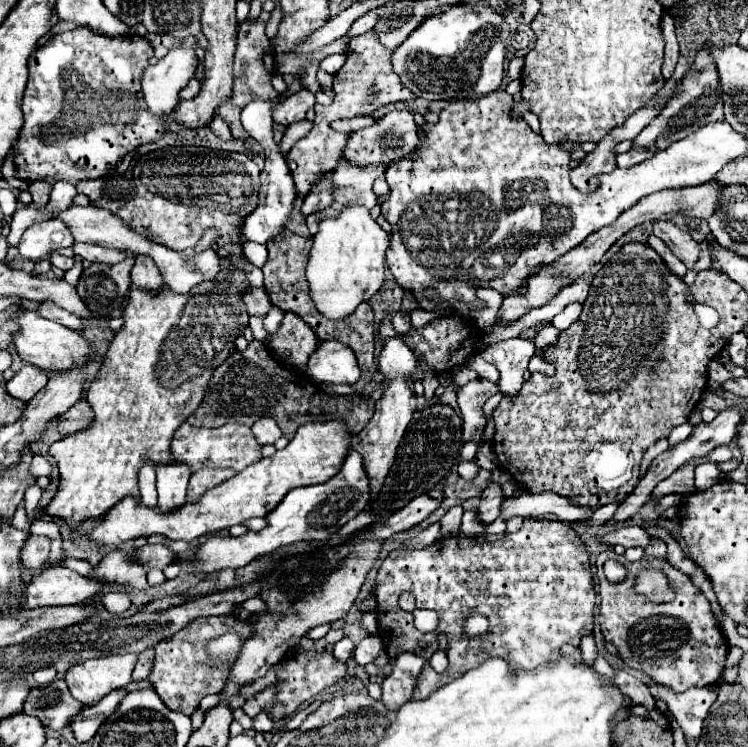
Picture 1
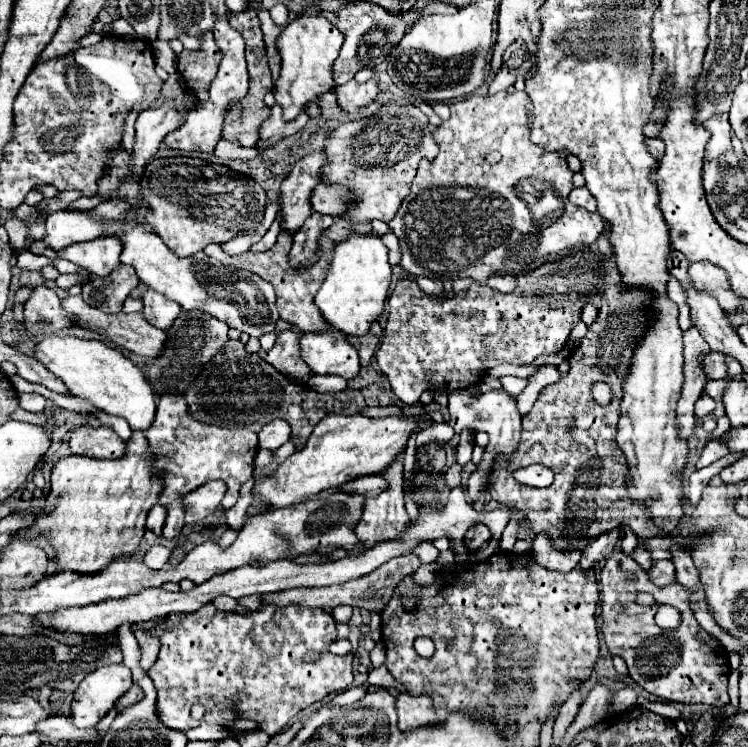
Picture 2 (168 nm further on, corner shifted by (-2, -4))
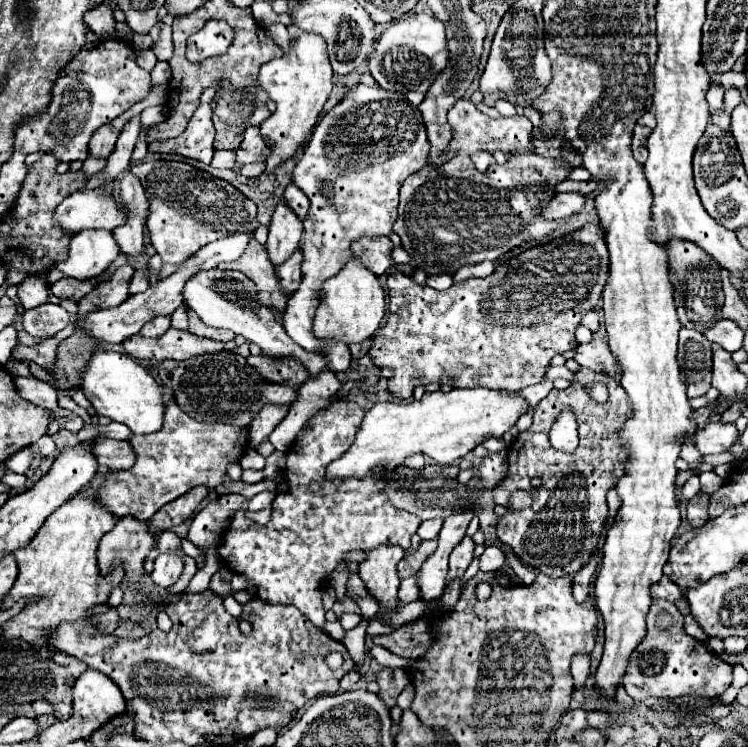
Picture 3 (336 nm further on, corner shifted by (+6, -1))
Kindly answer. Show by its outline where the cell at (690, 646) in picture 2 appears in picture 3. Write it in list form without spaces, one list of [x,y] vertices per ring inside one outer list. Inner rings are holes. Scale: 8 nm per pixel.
[[[654,601],[648,613],[648,637],[636,647],[630,657],[628,673],[624,675],[626,693],[640,701],[646,697],[674,699],[688,693],[700,693],[708,697],[720,697],[732,683],[732,667],[726,665],[720,657],[710,653],[702,641],[684,633],[682,613],[668,601]],[[660,613],[670,613],[674,617],[672,627],[656,629],[656,619]]]

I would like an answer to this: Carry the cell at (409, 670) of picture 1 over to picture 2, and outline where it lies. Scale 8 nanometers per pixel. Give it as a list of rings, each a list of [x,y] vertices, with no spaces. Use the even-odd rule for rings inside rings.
[[[400,692],[396,696],[396,712],[398,712],[398,728],[400,730],[438,722],[434,706],[432,706],[432,698],[428,694]]]

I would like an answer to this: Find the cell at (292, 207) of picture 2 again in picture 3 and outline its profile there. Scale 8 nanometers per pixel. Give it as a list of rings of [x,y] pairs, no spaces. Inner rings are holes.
[[[280,201],[274,211],[266,243],[270,263],[278,267],[284,261],[288,261],[300,247],[300,239],[302,239],[302,221],[292,213],[292,209],[288,209],[288,205],[282,205]]]

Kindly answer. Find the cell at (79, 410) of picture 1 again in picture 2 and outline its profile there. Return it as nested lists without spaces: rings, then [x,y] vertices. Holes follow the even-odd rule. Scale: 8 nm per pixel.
[[[82,424],[70,436],[70,450],[82,456],[120,458],[124,454],[124,440],[106,426],[92,428],[90,424]]]

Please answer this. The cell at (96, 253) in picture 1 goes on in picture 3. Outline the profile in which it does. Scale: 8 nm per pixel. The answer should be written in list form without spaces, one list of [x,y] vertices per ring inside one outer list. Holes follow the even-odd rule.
[[[88,229],[76,233],[70,241],[68,261],[60,263],[58,269],[74,279],[92,279],[98,277],[108,265],[118,257],[118,245],[110,231],[106,229]]]

